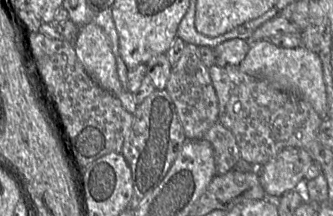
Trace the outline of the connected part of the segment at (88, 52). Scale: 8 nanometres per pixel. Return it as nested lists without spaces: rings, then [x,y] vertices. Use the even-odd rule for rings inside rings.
[[[95,22],[79,27],[73,43],[77,57],[87,74],[103,89],[116,96],[131,114],[137,109],[133,93],[124,89],[118,73],[116,58],[105,31]]]

